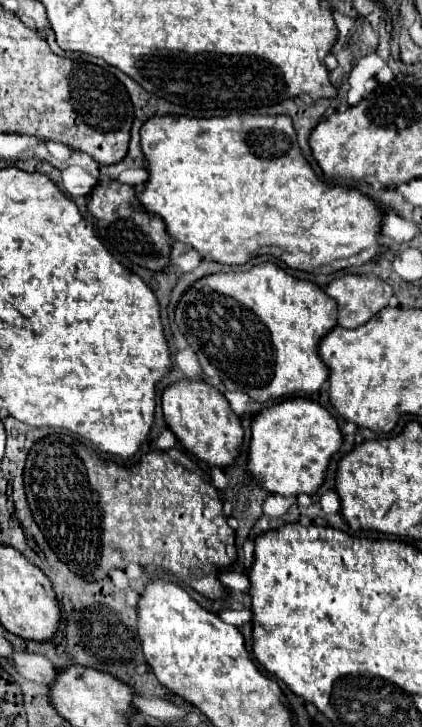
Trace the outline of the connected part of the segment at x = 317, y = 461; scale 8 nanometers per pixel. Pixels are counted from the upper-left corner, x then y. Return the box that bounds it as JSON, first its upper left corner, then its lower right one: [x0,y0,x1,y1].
[247,397,343,497]

